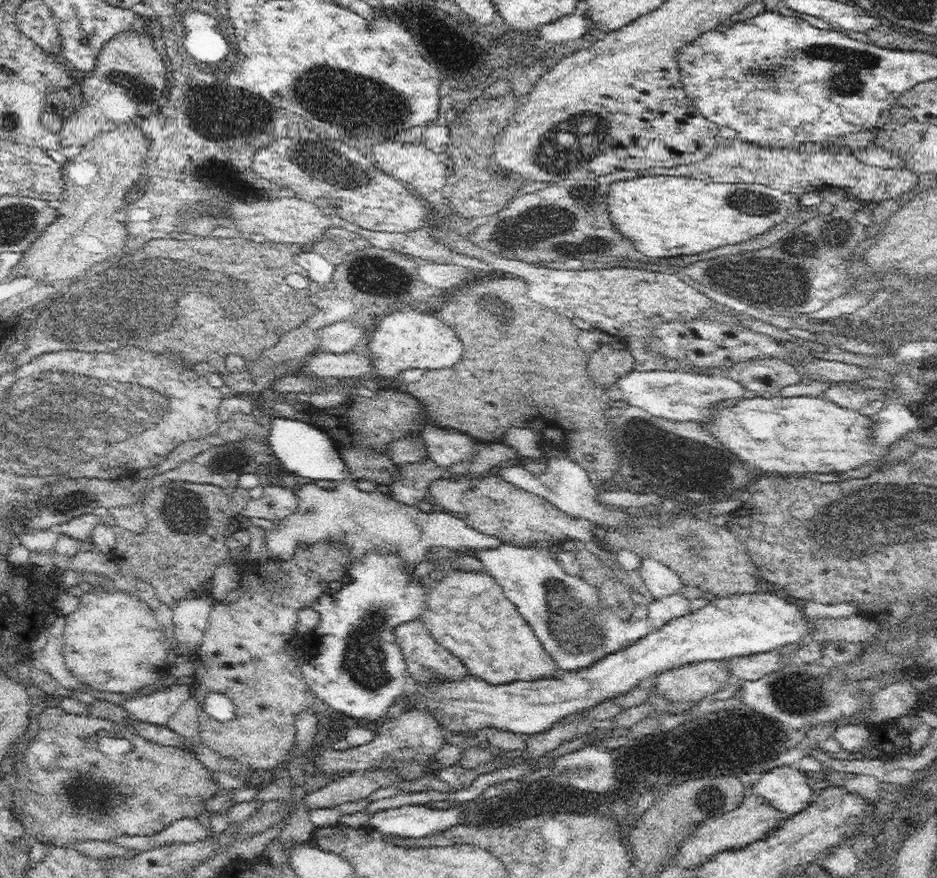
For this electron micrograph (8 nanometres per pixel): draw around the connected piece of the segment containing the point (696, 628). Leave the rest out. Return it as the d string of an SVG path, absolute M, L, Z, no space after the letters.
M762 591L743 595L728 595L710 600L705 607L689 615L670 620L664 626L636 641L625 651L599 660L593 667L587 668L587 671L560 674L559 678L537 680L536 683L518 681L499 685L490 684L470 674L464 678L441 678L441 676L418 678L415 679L416 691L412 694L400 694L396 702L399 704L400 711L416 709L416 711L428 713L428 717L438 724L445 734L476 734L480 731L486 732L488 728L494 728L501 732L512 732L516 735L543 733L572 713L590 709L603 700L614 698L615 695L634 688L654 670L667 671L688 662L696 662L696 660L738 659L789 646L796 640L809 637L804 619L799 607L785 600L785 594L781 592L775 595L769 595Z

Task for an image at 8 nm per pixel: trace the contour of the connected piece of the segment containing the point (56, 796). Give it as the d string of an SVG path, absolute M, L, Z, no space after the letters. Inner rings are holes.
M44 701L44 709L37 721L36 738L28 744L20 762L14 764L16 776L12 779L14 797L11 810L34 841L49 847L62 847L76 841L106 841L124 834L152 836L166 830L176 820L202 814L206 800L219 792L208 765L199 762L198 753L193 749L150 742L133 734L125 724L96 719L90 714L70 714L48 701ZM106 738L112 738L114 746L126 744L124 740L128 740L134 745L134 750L124 756L105 756L98 742L104 742L106 748L110 744Z

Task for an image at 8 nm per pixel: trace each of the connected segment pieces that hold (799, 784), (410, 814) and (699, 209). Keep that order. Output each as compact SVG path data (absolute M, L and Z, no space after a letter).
M798 767L774 768L762 774L752 788L754 793L772 801L783 812L785 820L799 815L819 795L812 790L806 773L800 772Z
M417 805L374 813L368 820L368 826L386 835L422 838L452 828L458 824L458 820L460 820L460 808Z
M639 176L614 181L608 189L612 222L632 240L636 251L653 258L698 255L718 246L752 240L782 224L799 207L798 197L765 184L706 184L684 176Z

